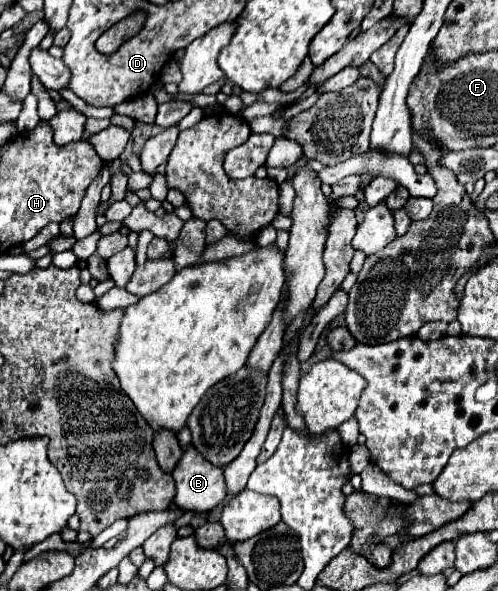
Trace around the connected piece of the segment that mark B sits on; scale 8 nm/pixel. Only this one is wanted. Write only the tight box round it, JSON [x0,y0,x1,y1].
[173,445,227,511]

